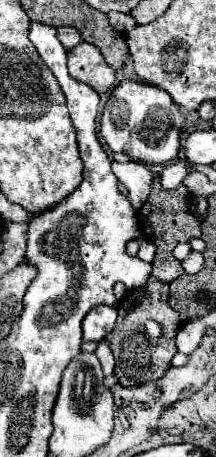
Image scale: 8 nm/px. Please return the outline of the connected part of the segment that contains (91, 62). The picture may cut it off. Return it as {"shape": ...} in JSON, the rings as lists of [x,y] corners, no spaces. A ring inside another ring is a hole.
{"shape":[[[81,42],[67,52],[67,68],[71,78],[89,84],[99,94],[111,90],[115,82],[115,70],[107,66],[103,54],[87,42]]]}

